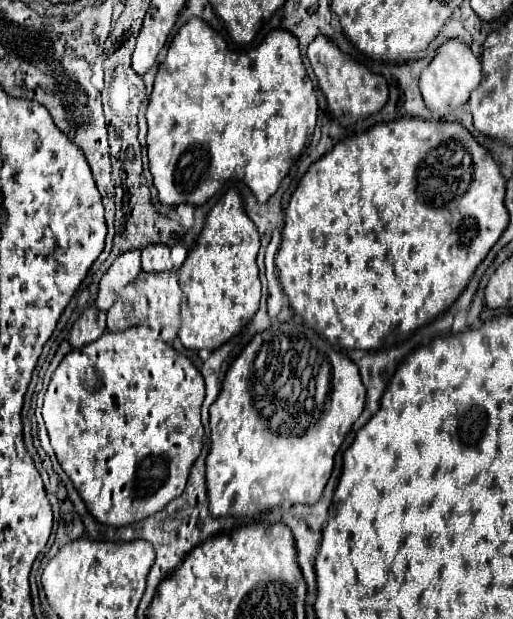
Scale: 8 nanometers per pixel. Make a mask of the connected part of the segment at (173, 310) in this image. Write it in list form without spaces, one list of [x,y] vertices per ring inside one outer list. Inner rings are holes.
[[[140,272],[138,278],[122,290],[116,304],[108,310],[108,330],[122,332],[126,328],[144,324],[144,326],[156,328],[162,334],[164,342],[170,344],[178,334],[180,302],[182,302],[182,290],[178,286],[178,278],[174,272],[162,272],[162,274]]]

